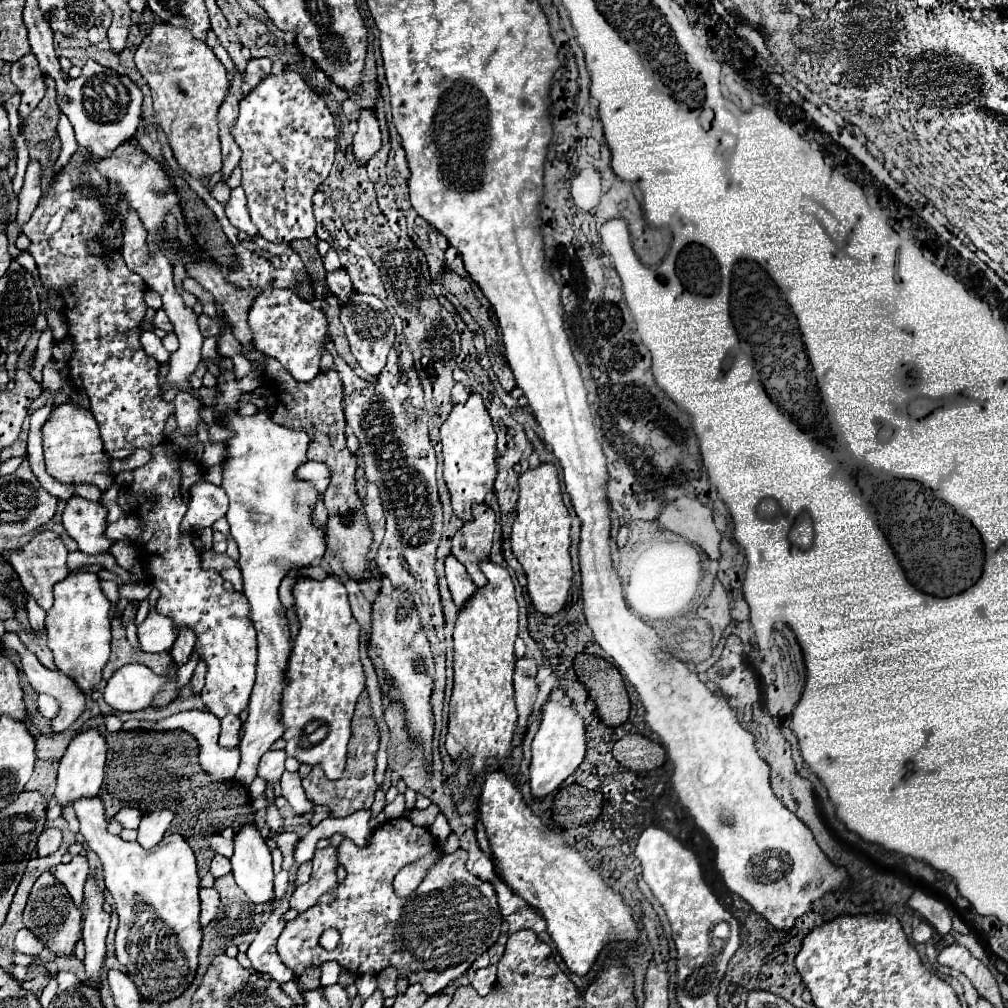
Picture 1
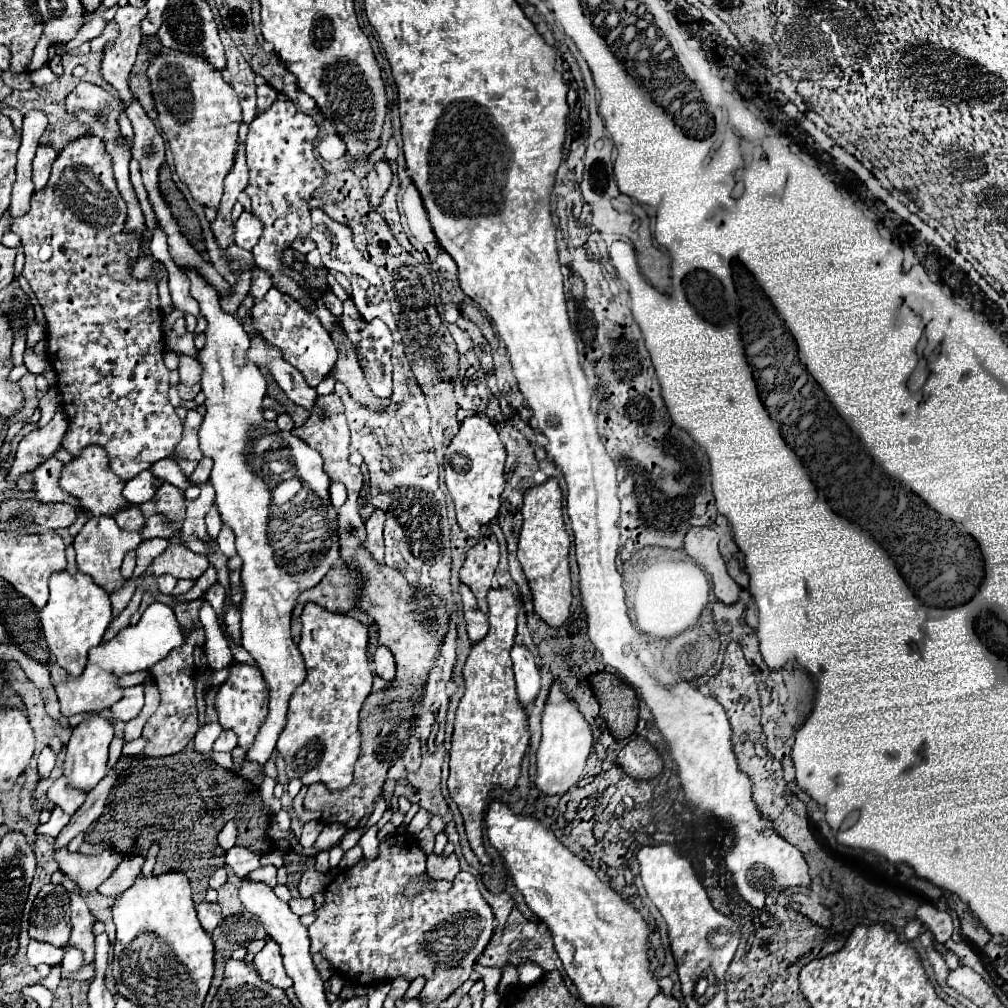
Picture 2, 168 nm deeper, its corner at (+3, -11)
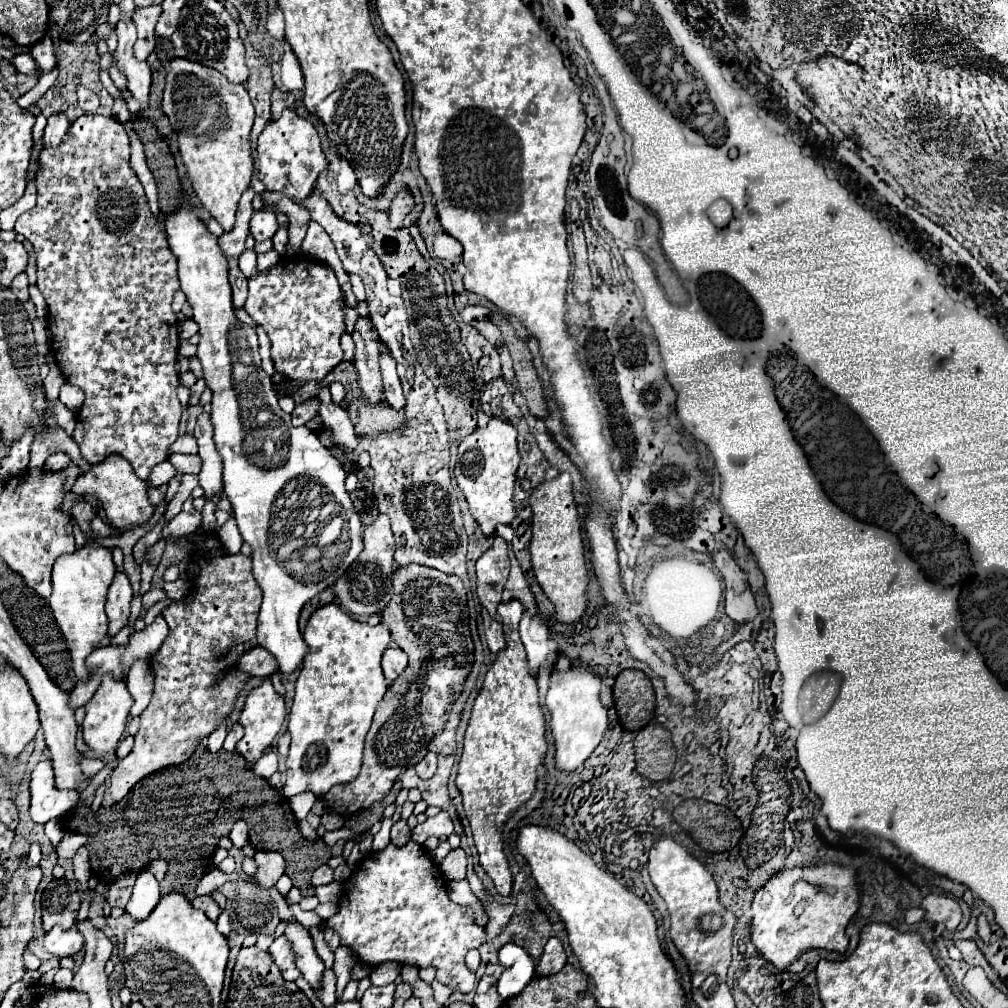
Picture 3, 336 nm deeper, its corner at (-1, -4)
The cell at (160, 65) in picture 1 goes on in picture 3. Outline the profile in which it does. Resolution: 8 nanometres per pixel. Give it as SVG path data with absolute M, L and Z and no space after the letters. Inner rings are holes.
M173 58L165 76L161 106L177 132L179 154L197 198L223 230L231 230L235 224L237 202L251 184L253 172L249 132L255 110L245 86L229 82L219 72L199 62Z

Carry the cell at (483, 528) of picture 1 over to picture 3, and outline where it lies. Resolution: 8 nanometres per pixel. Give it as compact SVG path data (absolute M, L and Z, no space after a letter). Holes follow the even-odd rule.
M493 536L493 544L489 550L481 554L475 564L477 572L477 596L479 602L489 610L491 618L499 620L497 604L501 602L501 592L509 574L509 556L507 544L501 536Z

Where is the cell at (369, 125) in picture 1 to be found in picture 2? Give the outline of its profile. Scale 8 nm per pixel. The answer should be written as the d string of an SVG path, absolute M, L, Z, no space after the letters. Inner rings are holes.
M379 161L379 163L375 165L375 169L367 175L367 185L369 185L369 189L371 189L369 203L371 203L371 207L373 207L375 211L379 209L379 205L381 205L381 201L383 201L383 195L387 193L389 185L391 185L391 179L393 179L393 173L391 173L389 165L383 163L383 161Z

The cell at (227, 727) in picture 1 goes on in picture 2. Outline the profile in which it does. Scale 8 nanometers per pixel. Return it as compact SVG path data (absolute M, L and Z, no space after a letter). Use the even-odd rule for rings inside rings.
M223 731L213 743L215 751L231 751L237 745L237 735L233 731Z

